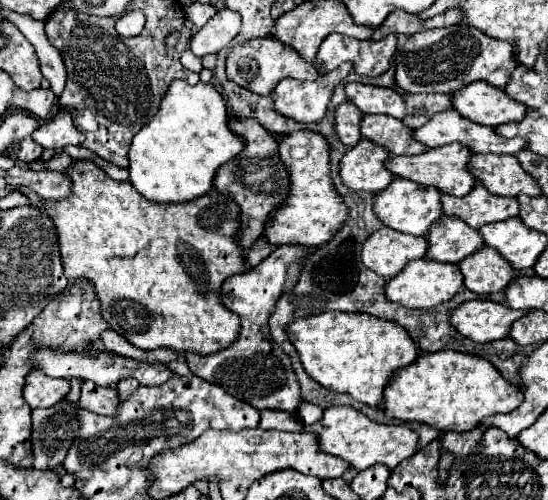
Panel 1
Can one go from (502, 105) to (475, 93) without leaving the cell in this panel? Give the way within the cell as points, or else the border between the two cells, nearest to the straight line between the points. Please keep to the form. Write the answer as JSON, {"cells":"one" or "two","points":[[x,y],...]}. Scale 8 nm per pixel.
{"cells":"one","points":[[500,106]]}

